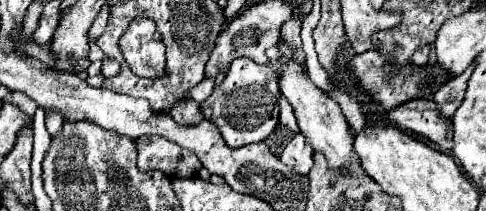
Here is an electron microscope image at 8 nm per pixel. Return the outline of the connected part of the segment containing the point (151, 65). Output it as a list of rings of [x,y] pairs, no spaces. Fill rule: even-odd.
[[[135,18],[131,22],[131,26],[127,28],[127,32],[121,38],[121,50],[123,50],[123,56],[129,64],[129,68],[135,74],[145,76],[145,78],[155,78],[155,76],[165,74],[165,70],[163,70],[163,66],[165,66],[165,46],[159,38],[161,38],[161,34],[157,32],[155,22],[151,22],[149,18]]]

